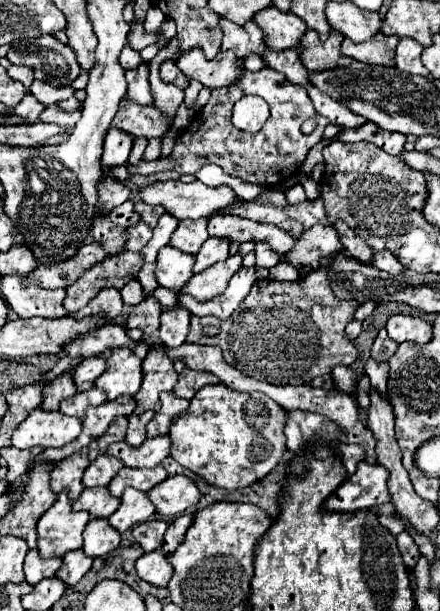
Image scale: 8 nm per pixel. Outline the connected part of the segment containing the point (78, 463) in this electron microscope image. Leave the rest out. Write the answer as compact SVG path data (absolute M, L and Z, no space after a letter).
M87 449L67 457L67 459L61 459L53 473L51 473L51 489L53 493L59 493L63 489L69 489L69 495L71 495L71 501L77 499L83 491L83 485L81 485L81 477L85 473L89 465L89 457L87 457Z

